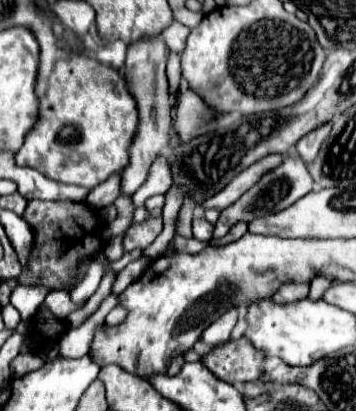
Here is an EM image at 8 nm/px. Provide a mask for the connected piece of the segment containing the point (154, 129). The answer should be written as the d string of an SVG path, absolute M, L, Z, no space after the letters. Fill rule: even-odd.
M159 38L141 40L127 48L125 82L137 102L139 124L137 124L137 138L133 140L133 146L129 146L129 166L123 172L121 194L133 194L145 182L153 158L167 152L169 148L169 128L171 128L173 106L169 102L169 92L167 92L165 64L167 64L167 46Z

